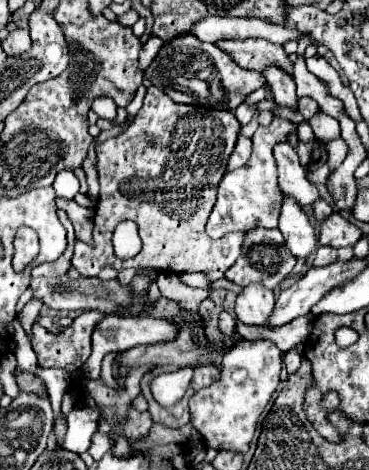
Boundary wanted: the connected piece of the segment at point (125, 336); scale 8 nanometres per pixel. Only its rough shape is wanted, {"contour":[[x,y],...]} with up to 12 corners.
{"contour":[[107,315],[93,331],[93,353],[83,365],[99,377],[107,353],[169,341],[171,321]]}

